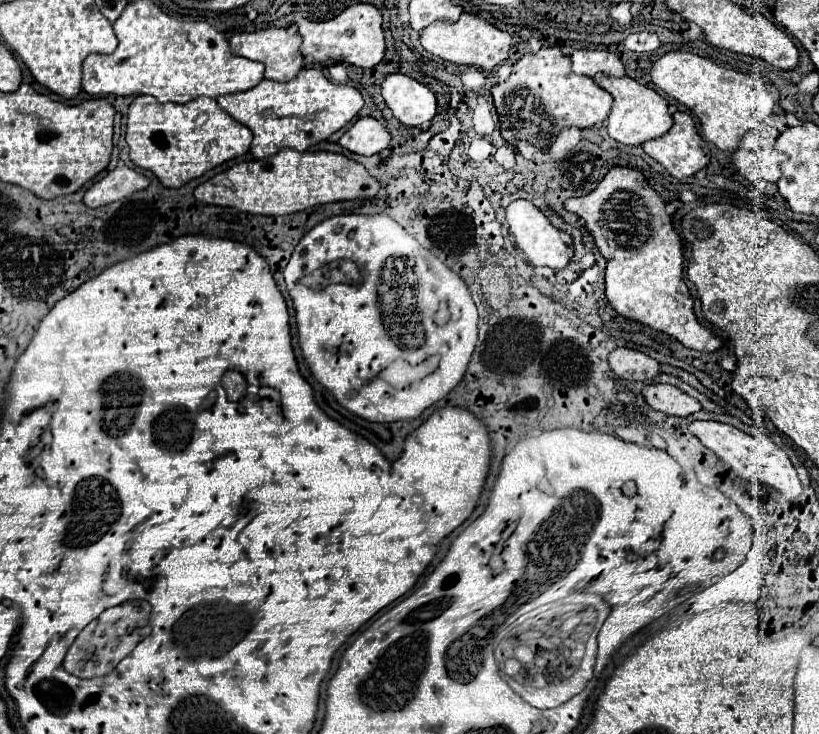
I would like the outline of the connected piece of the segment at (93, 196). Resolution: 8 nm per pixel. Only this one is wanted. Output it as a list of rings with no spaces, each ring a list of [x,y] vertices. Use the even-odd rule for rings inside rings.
[[[120,164],[112,172],[108,172],[100,182],[96,182],[92,188],[86,190],[84,204],[90,208],[98,208],[122,200],[138,190],[144,190],[148,184],[150,182],[144,174]]]

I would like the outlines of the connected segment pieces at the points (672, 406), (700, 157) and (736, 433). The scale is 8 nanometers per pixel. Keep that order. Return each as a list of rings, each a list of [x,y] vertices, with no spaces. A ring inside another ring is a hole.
[[[648,384],[642,388],[642,396],[650,408],[672,416],[686,418],[702,410],[702,406],[694,398],[670,384]]]
[[[674,112],[674,126],[670,132],[644,142],[642,148],[678,180],[696,174],[710,160],[710,150],[698,136],[692,116],[686,112]]]
[[[690,422],[688,428],[708,450],[712,450],[720,460],[724,460],[736,472],[738,478],[742,478],[746,482],[772,486],[788,500],[802,492],[796,468],[792,466],[786,452],[782,452],[770,438],[766,438],[766,436],[754,438],[754,436],[750,436],[730,424],[722,424],[722,422]]]

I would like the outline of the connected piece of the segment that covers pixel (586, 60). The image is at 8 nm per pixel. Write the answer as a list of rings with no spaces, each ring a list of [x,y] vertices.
[[[574,50],[572,52],[572,70],[576,74],[594,76],[598,72],[610,74],[610,76],[624,76],[622,62],[606,50]]]

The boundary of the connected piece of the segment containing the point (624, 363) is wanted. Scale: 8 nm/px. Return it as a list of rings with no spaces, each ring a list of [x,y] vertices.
[[[616,348],[608,354],[608,364],[618,378],[624,380],[652,380],[660,370],[658,362],[638,350]]]

